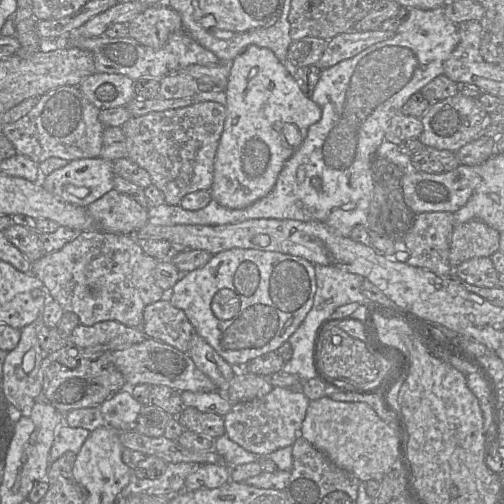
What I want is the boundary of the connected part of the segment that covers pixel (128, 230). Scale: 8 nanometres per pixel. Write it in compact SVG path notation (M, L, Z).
M112 189L87 206L96 228L110 233L133 235L148 223L148 209Z

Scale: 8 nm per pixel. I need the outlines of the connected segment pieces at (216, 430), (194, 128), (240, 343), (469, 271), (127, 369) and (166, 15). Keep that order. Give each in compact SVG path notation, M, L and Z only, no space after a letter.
M184 407L178 415L184 430L216 439L225 434L225 422L221 415L201 412L194 407Z
M212 101L195 102L182 108L131 117L121 126L127 141L127 157L149 173L152 184L162 191L167 204L179 205L186 194L199 190L210 191L214 159L225 119L225 105Z
M232 248L212 255L202 267L182 273L172 290L164 290L163 298L184 311L195 332L235 368L276 351L296 331L313 305L316 291L314 264L304 258L276 251Z
M475 257L466 260L454 269L454 273L465 282L478 287L498 287L499 273L490 257Z
M147 338L129 347L111 352L112 361L124 376L127 387L139 384L164 385L176 391L214 392L218 391L214 382L202 373L187 353L161 341Z
M166 3L148 6L128 24L128 36L155 49L183 28L181 15Z

